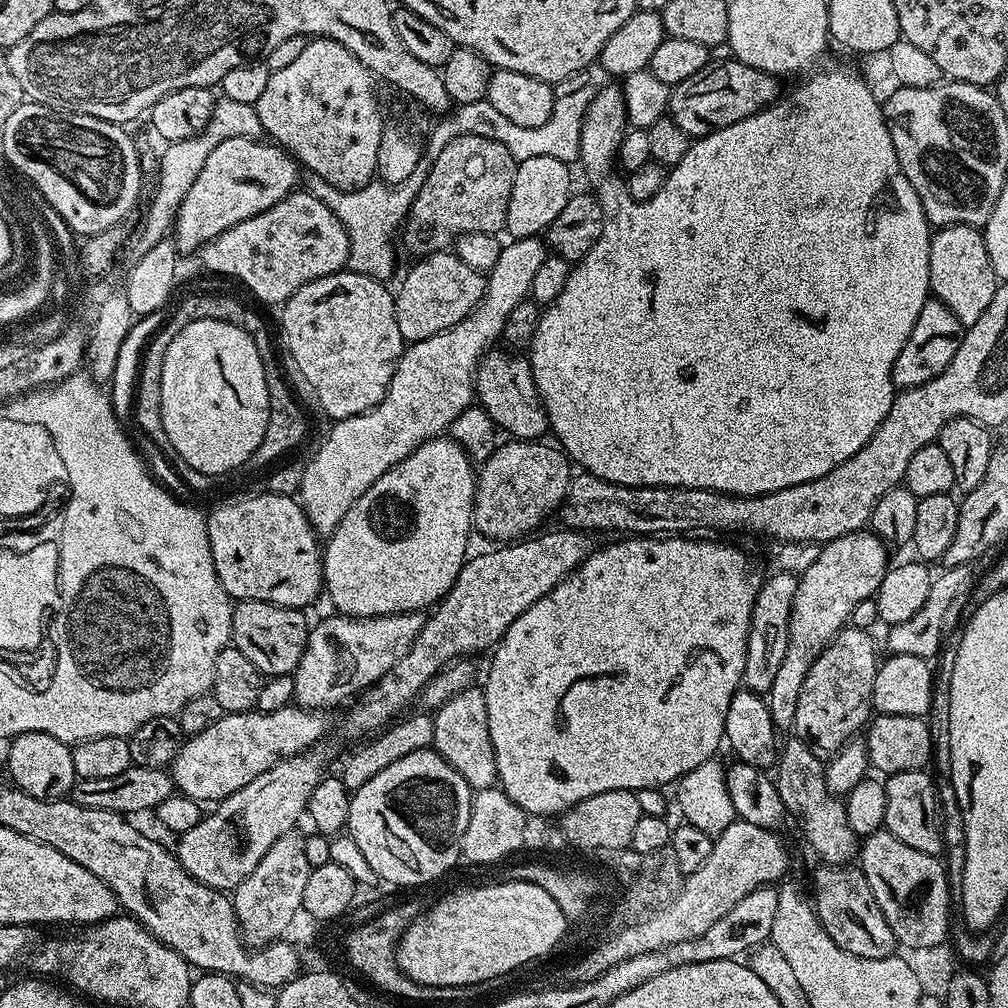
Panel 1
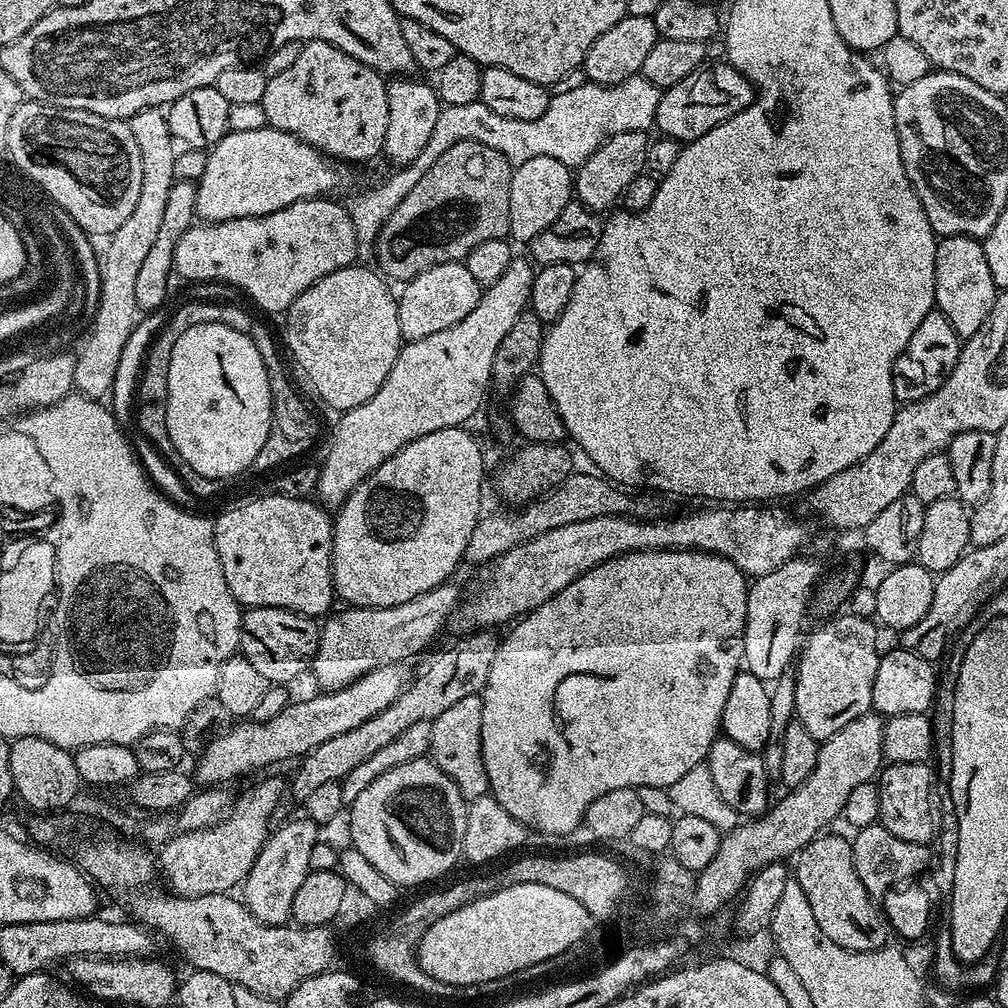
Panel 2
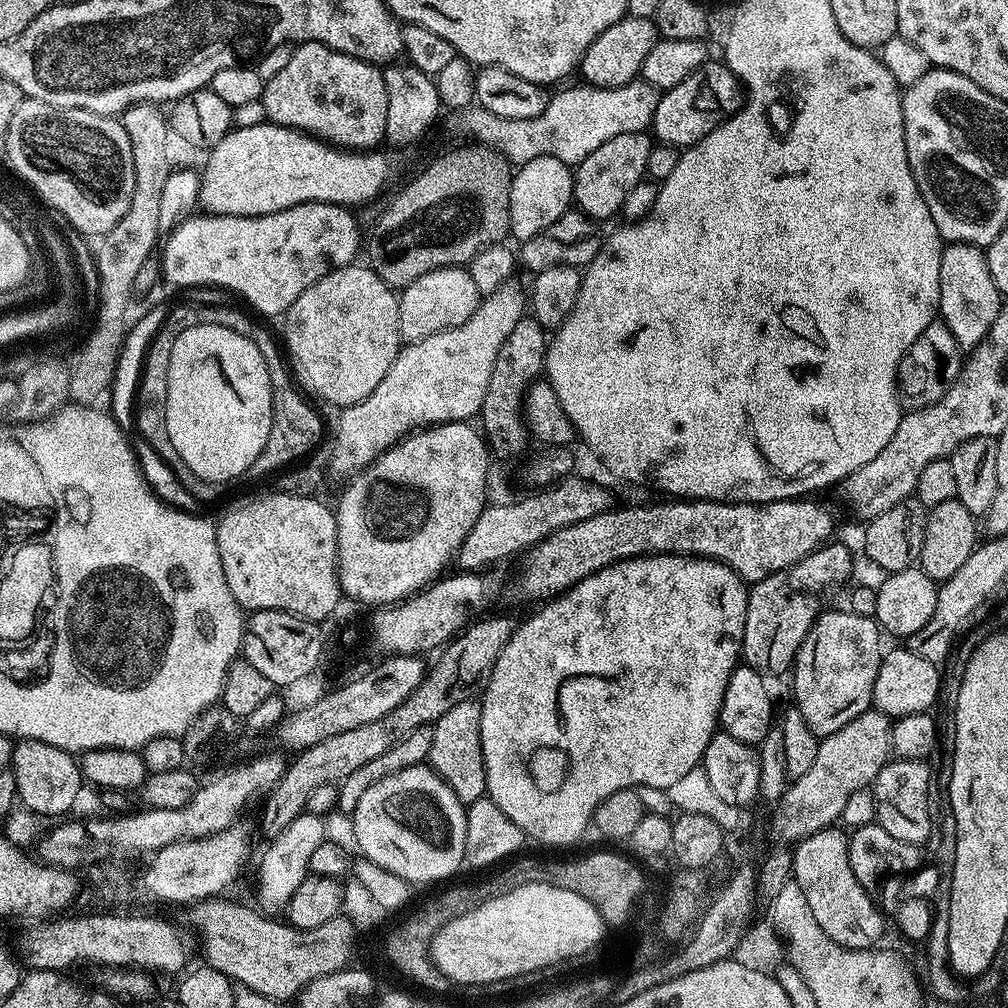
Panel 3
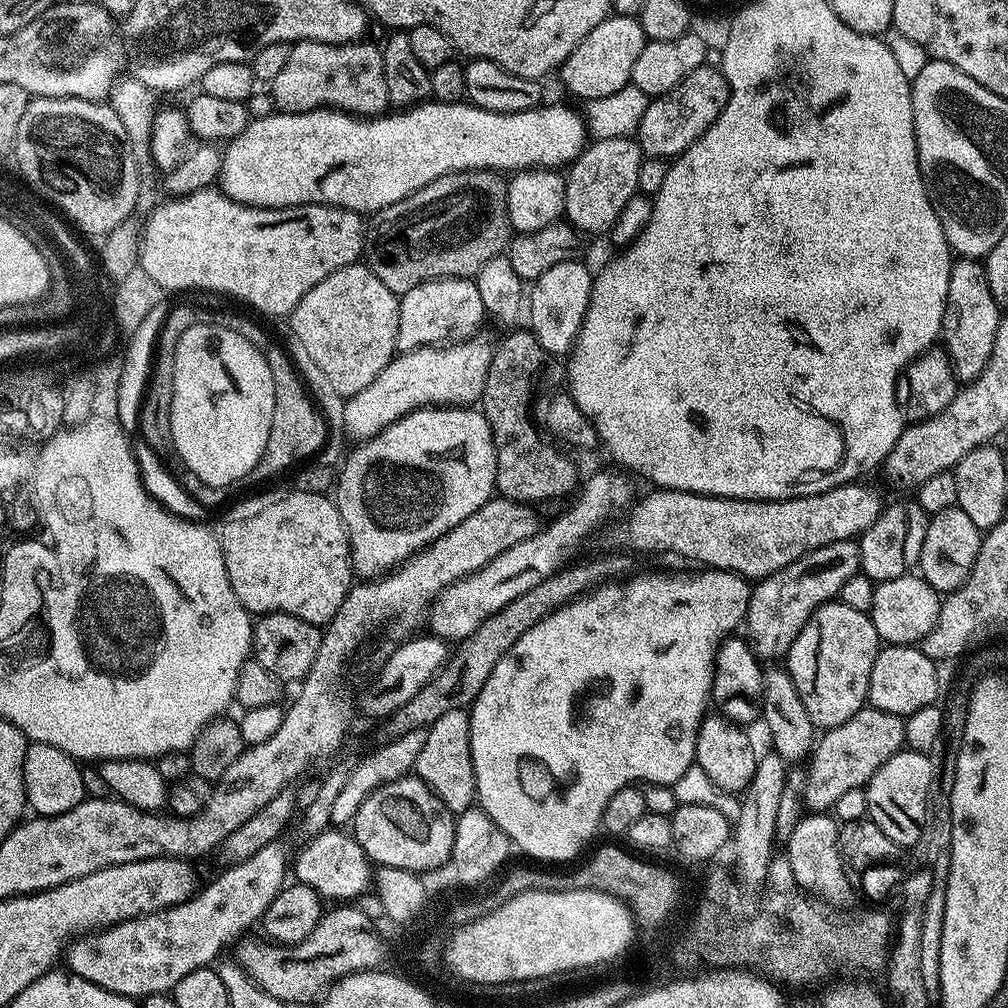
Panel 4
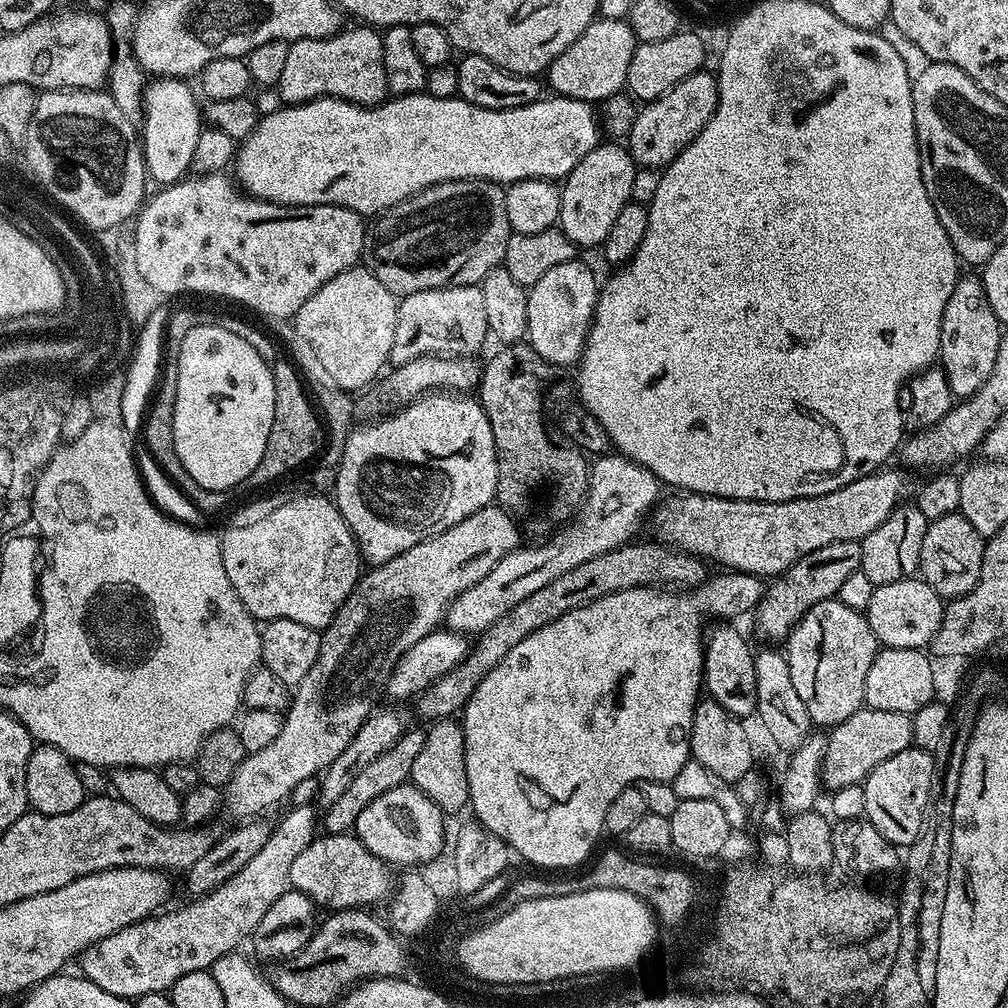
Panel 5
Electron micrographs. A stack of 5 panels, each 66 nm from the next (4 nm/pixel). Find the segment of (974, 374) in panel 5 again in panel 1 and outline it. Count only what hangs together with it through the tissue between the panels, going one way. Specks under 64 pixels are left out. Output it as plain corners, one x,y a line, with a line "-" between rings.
945,224
932,232
930,242
930,282
931,295
941,300
958,318
958,322
970,325
978,322
994,298
998,281
994,266
990,266
990,254
986,254
984,233
969,224

